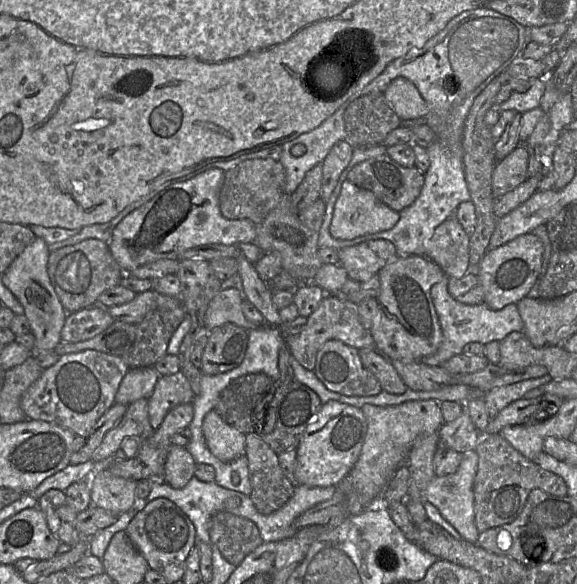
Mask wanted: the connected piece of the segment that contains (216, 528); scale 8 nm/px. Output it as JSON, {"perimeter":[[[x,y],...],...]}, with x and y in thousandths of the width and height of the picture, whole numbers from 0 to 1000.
{"perimeter":[[[378,877],[359,894],[364,932],[373,933],[385,954],[406,969],[416,967],[425,954],[449,937],[454,925],[440,894],[397,877]]]}

